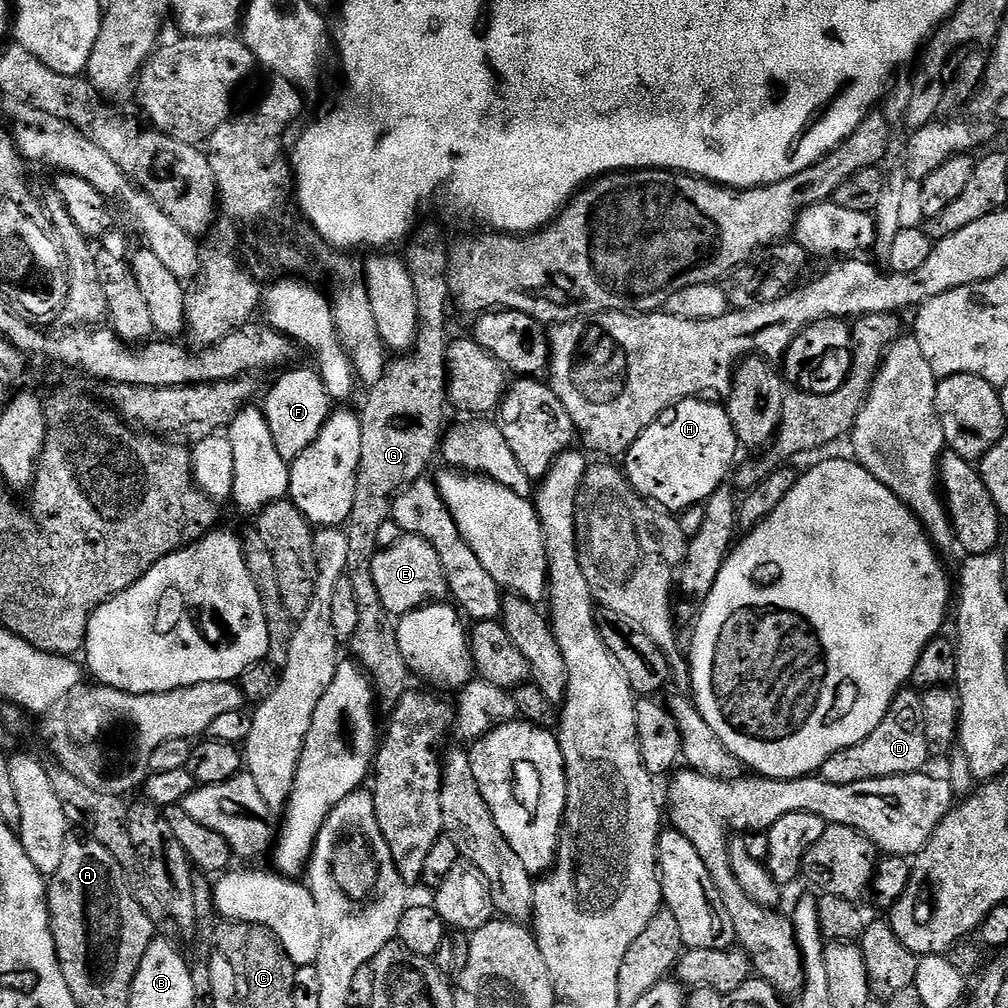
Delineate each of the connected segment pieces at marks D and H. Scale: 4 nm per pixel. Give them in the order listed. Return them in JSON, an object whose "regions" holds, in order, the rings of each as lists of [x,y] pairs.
{"regions":[[[[902,690],[893,698],[890,710],[886,710],[886,718],[882,718],[882,722],[878,722],[878,726],[874,726],[862,742],[838,750],[826,758],[818,775],[826,782],[846,786],[870,778],[923,772],[929,767],[928,760],[930,753],[926,746],[926,722],[922,722],[922,695],[916,690]]],[[[715,399],[679,400],[653,424],[646,426],[646,430],[642,430],[639,438],[628,447],[622,460],[622,471],[639,496],[679,514],[685,508],[703,504],[712,497],[714,490],[722,487],[727,476],[729,479],[737,463],[736,431],[728,417],[727,407],[712,400]]]]}

